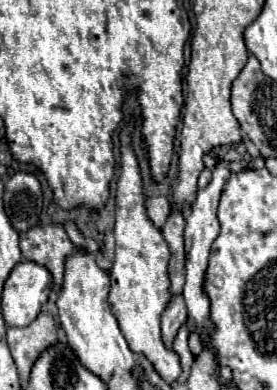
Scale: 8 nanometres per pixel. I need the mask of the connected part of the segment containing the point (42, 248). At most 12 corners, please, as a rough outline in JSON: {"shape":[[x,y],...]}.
{"shape":[[62,225],[32,227],[20,249],[62,285],[74,253]]}

